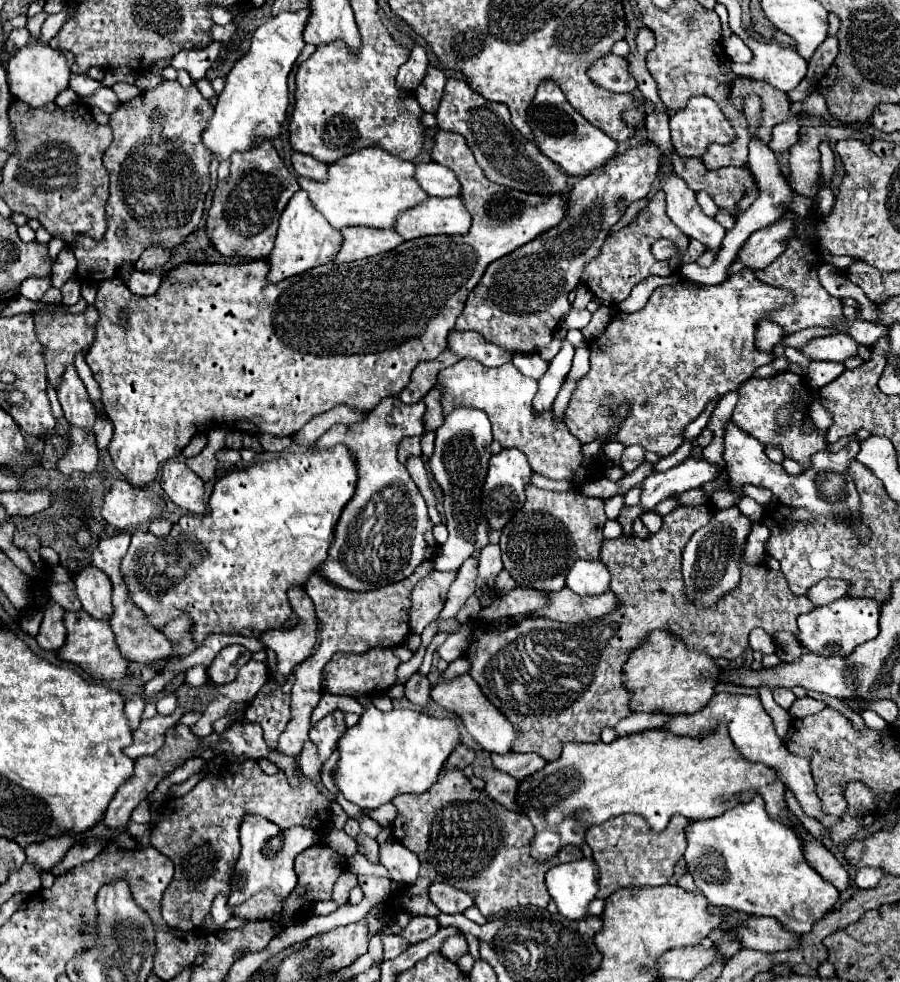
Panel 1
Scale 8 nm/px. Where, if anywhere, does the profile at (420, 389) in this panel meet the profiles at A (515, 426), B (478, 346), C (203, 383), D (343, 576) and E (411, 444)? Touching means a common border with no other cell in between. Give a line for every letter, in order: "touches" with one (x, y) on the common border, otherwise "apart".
A: touches (444, 369)
B: touches (453, 353)
C: touches (416, 366)
D: touches (408, 403)
E: apart

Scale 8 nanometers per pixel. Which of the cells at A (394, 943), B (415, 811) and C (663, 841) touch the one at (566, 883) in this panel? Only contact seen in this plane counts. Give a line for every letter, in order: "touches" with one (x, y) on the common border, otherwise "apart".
A: apart
B: touches (546, 884)
C: touches (597, 876)

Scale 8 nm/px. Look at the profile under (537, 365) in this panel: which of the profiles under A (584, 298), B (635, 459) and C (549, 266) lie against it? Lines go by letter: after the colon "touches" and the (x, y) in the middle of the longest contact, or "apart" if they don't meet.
A: apart
B: apart
C: touches (526, 353)

